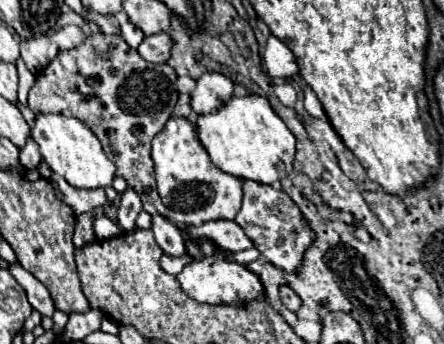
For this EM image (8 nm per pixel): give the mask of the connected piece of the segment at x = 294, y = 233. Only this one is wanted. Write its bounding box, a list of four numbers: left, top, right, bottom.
[235,181,313,273]

